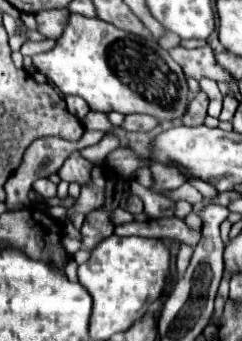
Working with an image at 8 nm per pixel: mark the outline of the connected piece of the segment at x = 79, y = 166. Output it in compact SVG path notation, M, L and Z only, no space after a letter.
M74 152L74 154L64 162L64 166L60 168L58 176L60 176L62 180L66 180L66 182L76 182L76 184L80 184L80 186L86 186L86 184L90 182L90 172L92 172L92 168L94 168L92 162L84 160L84 158L80 156L80 152Z

